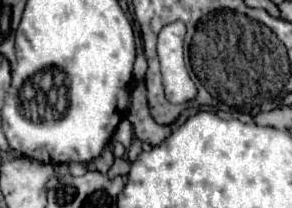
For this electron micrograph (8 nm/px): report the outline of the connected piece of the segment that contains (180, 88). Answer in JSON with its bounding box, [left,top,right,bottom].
[157,21,197,105]

